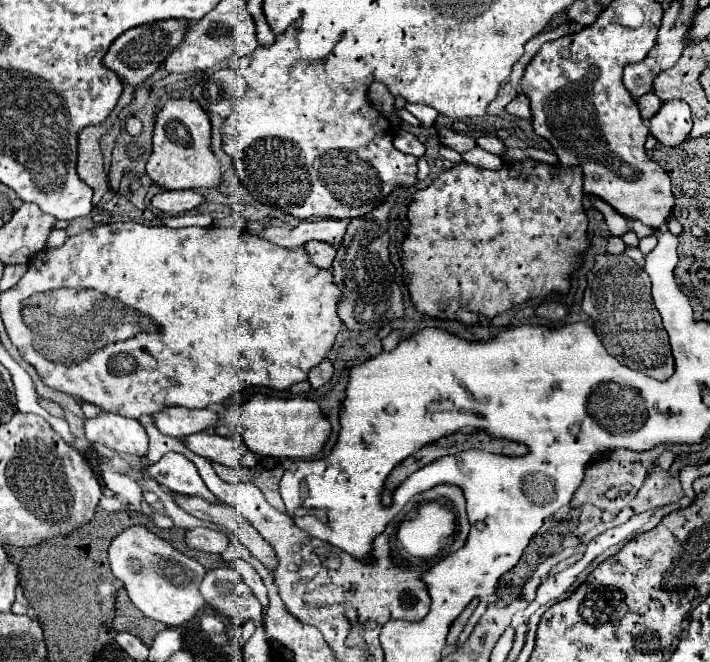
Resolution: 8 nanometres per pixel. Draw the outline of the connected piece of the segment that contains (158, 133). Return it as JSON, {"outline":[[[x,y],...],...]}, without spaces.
{"outline":[[[168,100],[154,124],[154,146],[146,162],[146,174],[164,190],[216,188],[222,182],[222,166],[210,148],[210,140],[210,116],[194,100]]]}

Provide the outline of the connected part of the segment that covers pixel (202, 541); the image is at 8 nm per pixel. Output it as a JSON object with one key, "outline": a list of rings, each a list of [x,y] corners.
{"outline":[[[194,528],[188,530],[184,536],[188,548],[192,550],[202,550],[202,552],[214,552],[214,554],[222,554],[226,552],[228,546],[228,536],[218,532],[218,530],[210,530],[210,528]]]}

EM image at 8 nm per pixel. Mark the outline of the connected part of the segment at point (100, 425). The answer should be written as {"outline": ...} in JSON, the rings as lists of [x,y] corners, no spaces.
{"outline":[[[102,412],[98,418],[86,420],[86,440],[134,456],[144,456],[148,452],[148,434],[142,424],[134,418],[110,412]]]}

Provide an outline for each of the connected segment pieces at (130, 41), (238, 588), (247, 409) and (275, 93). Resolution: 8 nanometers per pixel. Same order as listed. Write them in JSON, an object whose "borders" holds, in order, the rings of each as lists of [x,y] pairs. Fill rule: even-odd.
{"borders":[[[[162,20],[162,22],[154,22],[154,24],[146,24],[146,26],[136,26],[128,32],[124,32],[122,36],[118,36],[108,54],[104,56],[104,66],[108,66],[110,70],[114,70],[118,76],[122,76],[122,80],[134,88],[142,86],[146,78],[150,78],[164,62],[164,58],[172,52],[172,48],[176,48],[186,32],[186,24],[188,20]]],[[[230,566],[206,572],[200,584],[200,594],[222,616],[242,624],[248,620],[258,626],[262,624],[262,606],[258,598],[244,584],[242,576]]],[[[264,394],[252,396],[246,404],[228,408],[228,426],[238,432],[242,428],[242,438],[246,446],[258,456],[274,458],[310,458],[316,456],[330,438],[332,426],[322,414],[318,402],[308,398],[270,398]]],[[[294,28],[276,36],[274,44],[256,48],[250,56],[234,56],[230,68],[244,78],[246,94],[236,102],[232,114],[222,124],[224,150],[232,156],[240,182],[258,202],[302,220],[312,216],[352,220],[384,204],[398,186],[412,186],[416,182],[418,158],[394,148],[392,128],[388,140],[390,122],[368,100],[368,86],[372,80],[366,78],[352,84],[332,82],[324,72],[322,60],[306,60],[300,56]],[[334,150],[342,156],[326,156]]]]}

